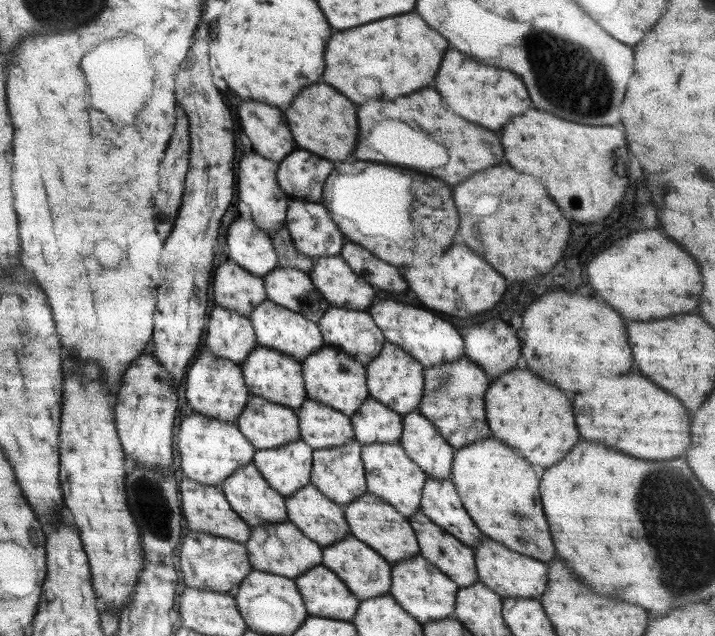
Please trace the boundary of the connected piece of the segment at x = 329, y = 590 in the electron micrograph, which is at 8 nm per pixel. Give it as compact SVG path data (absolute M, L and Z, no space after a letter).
M315 566L295 580L309 616L331 620L351 620L357 610L355 596L327 568Z

